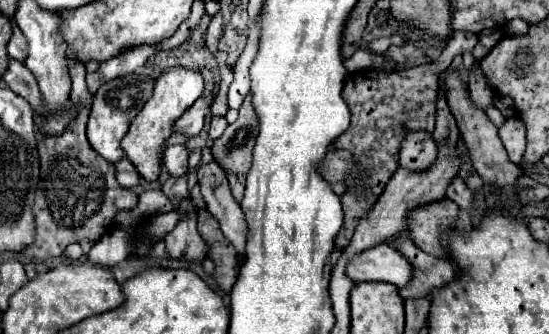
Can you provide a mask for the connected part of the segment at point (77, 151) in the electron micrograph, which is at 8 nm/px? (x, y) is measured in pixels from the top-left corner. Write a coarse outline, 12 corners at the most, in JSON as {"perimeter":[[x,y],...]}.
{"perimeter":[[88,107],[38,143],[36,239],[56,259],[98,241],[136,193],[86,139]]}

